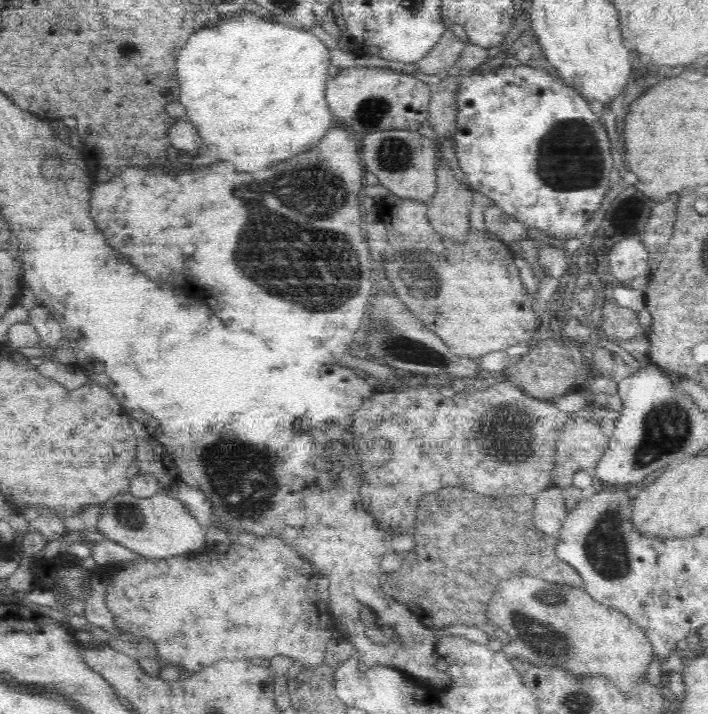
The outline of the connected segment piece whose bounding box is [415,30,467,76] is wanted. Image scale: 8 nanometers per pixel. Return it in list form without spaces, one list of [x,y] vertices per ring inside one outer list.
[[[445,30],[436,46],[433,46],[432,50],[422,60],[415,62],[418,72],[438,76],[442,70],[455,65],[456,59],[466,44],[467,42],[460,41],[452,31]]]

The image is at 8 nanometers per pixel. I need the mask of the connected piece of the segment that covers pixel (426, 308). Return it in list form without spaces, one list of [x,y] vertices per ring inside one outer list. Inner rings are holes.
[[[470,228],[462,244],[447,243],[442,254],[426,250],[406,250],[401,254],[392,254],[394,258],[387,259],[384,263],[384,284],[388,276],[388,284],[394,286],[398,298],[406,304],[406,308],[419,318],[428,330],[440,336],[456,356],[477,359],[496,350],[506,350],[512,344],[535,339],[538,314],[532,310],[531,295],[518,278],[513,253],[508,245],[496,239],[488,230],[477,231]]]

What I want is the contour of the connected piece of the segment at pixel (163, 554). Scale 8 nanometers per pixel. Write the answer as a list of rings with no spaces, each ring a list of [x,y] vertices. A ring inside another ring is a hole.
[[[129,492],[120,493],[100,507],[101,517],[96,528],[101,534],[145,559],[169,559],[196,553],[206,545],[203,525],[188,512],[183,502],[166,493],[156,492],[149,498],[136,498]]]

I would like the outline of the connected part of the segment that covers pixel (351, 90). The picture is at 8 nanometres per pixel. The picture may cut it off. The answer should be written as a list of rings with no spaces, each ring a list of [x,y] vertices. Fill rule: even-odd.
[[[369,67],[344,69],[337,75],[327,81],[326,98],[337,124],[347,131],[363,135],[390,129],[416,131],[426,123],[434,90],[428,83],[406,72]]]

